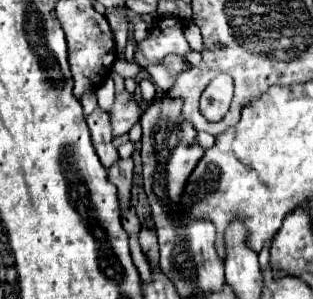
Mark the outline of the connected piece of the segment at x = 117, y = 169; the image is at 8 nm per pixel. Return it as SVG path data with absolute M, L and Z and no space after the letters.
M120 159L116 165L112 165L112 167L108 169L108 181L118 187L118 201L120 201L120 209L122 209L122 211L126 211L126 209L130 207L132 171L134 171L132 159L126 159L126 161Z

